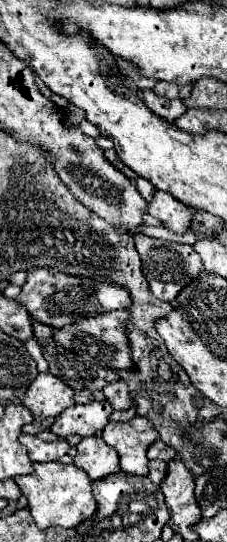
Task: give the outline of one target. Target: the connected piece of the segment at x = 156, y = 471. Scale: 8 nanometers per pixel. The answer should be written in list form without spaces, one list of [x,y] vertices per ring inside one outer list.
[[[150,461],[150,473],[148,473],[148,479],[154,483],[154,485],[162,485],[166,477],[166,465],[160,463],[160,461]]]

